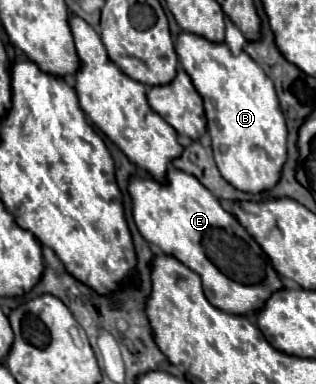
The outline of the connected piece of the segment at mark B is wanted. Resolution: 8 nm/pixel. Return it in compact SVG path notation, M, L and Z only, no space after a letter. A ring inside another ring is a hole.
M186 31L176 39L172 37L172 43L176 59L180 59L184 71L192 77L196 91L204 99L208 133L222 177L236 189L248 193L260 193L274 187L286 161L288 133L270 77L248 57L248 53L242 51L234 57L226 43L212 43L206 37Z

